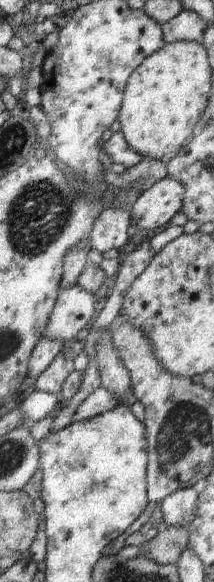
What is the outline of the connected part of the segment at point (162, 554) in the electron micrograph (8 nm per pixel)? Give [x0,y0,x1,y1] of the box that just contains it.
[138,525,189,565]

